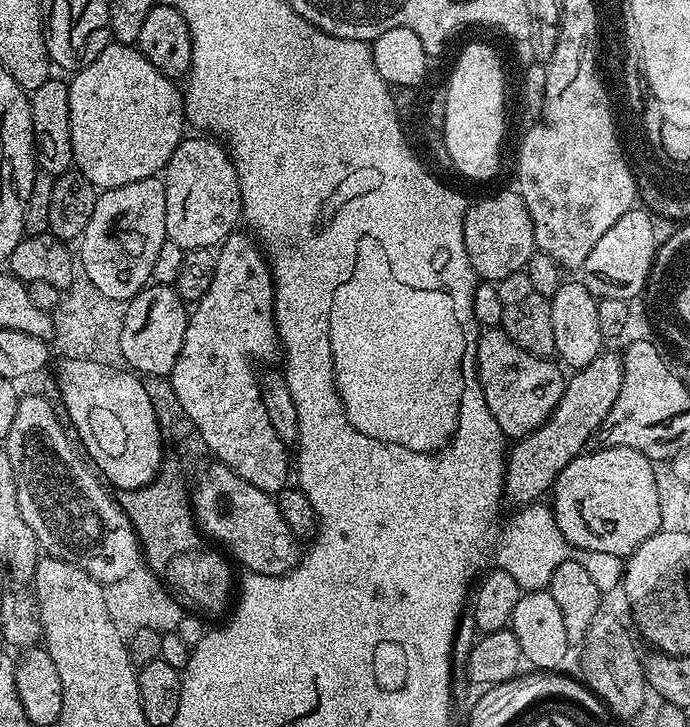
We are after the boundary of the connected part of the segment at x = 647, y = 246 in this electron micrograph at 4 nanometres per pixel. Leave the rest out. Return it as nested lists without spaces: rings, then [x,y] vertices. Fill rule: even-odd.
[[[633,206],[594,242],[594,250],[590,250],[582,269],[582,282],[597,298],[622,298],[632,302],[640,291],[643,293],[647,289],[658,247],[653,237],[653,217],[647,207]]]

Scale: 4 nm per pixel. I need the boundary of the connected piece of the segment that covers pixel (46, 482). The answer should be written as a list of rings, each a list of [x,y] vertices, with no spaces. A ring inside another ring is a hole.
[[[21,395],[18,415],[10,425],[10,434],[6,441],[10,466],[14,470],[16,479],[18,510],[22,510],[26,526],[34,530],[36,540],[47,555],[86,570],[86,574],[90,574],[95,580],[107,586],[116,580],[126,578],[126,574],[130,574],[130,570],[134,570],[141,563],[140,541],[126,514],[117,504],[117,497],[105,487],[101,477],[89,467],[85,457],[74,447],[58,412],[57,416],[46,397]]]

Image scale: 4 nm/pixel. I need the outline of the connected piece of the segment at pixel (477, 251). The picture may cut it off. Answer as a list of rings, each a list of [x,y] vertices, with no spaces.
[[[519,191],[496,192],[493,196],[484,196],[480,201],[469,203],[468,213],[464,219],[464,245],[470,258],[470,266],[477,277],[484,282],[499,282],[515,272],[527,269],[528,259],[537,251],[534,238],[534,222],[530,222],[530,210],[526,210],[526,202]]]

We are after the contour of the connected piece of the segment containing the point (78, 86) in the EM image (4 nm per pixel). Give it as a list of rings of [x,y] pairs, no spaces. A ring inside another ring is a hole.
[[[110,42],[104,47],[102,54],[98,54],[98,58],[94,58],[94,62],[90,62],[90,66],[80,69],[67,81],[67,86],[70,94],[70,142],[72,143],[72,162],[75,171],[81,172],[90,183],[96,185],[100,190],[126,186],[126,182],[138,182],[142,178],[150,178],[163,173],[165,166],[168,165],[170,154],[174,154],[174,150],[186,136],[186,131],[184,132],[184,128],[186,129],[184,96],[181,89],[180,92],[176,89],[178,84],[175,79],[164,76],[136,46]]]

